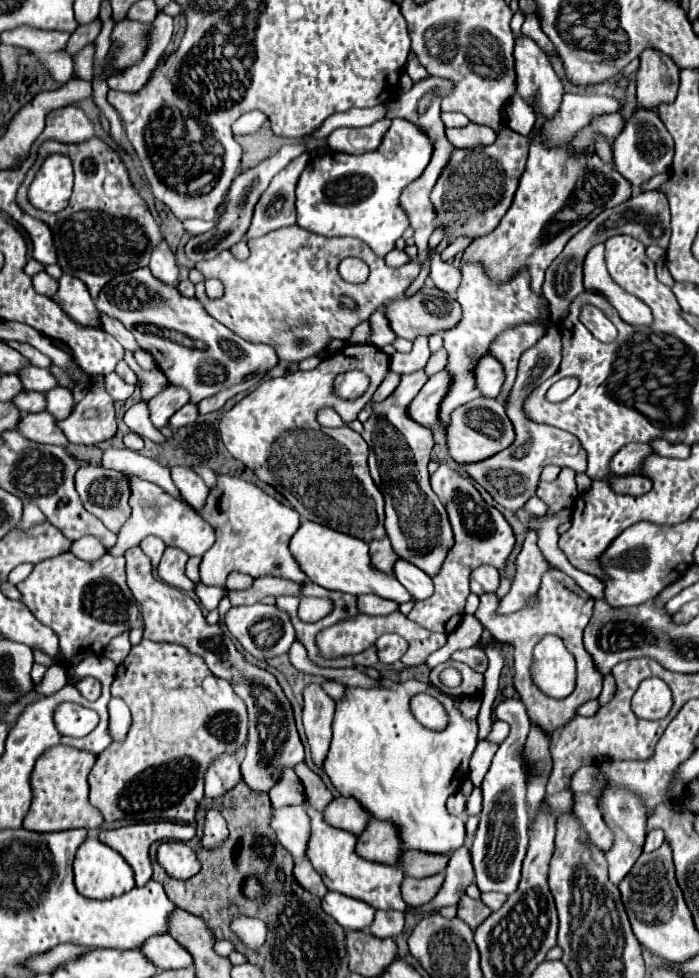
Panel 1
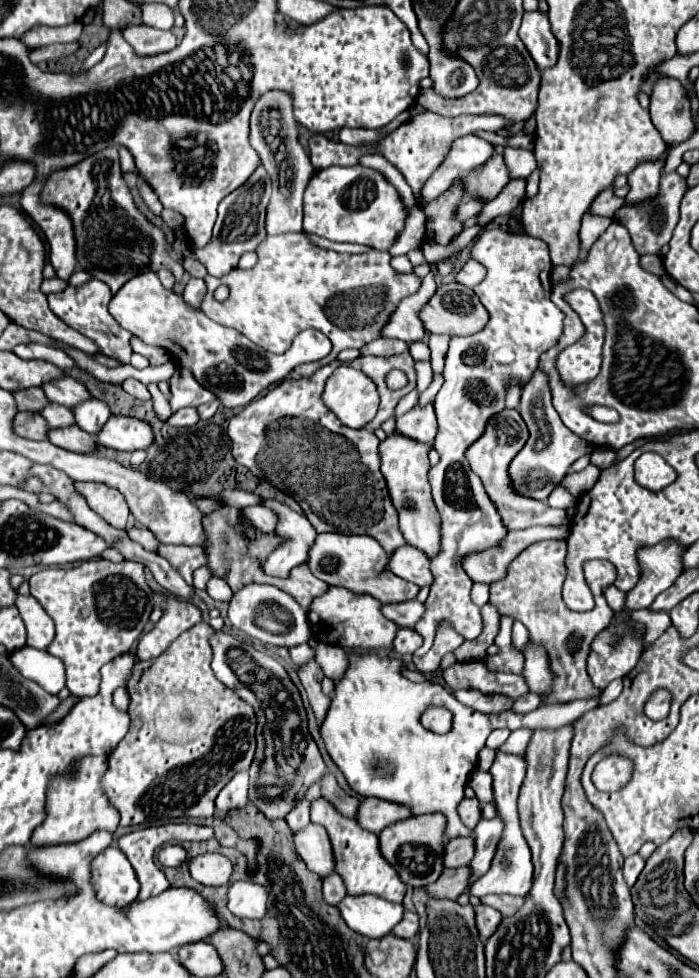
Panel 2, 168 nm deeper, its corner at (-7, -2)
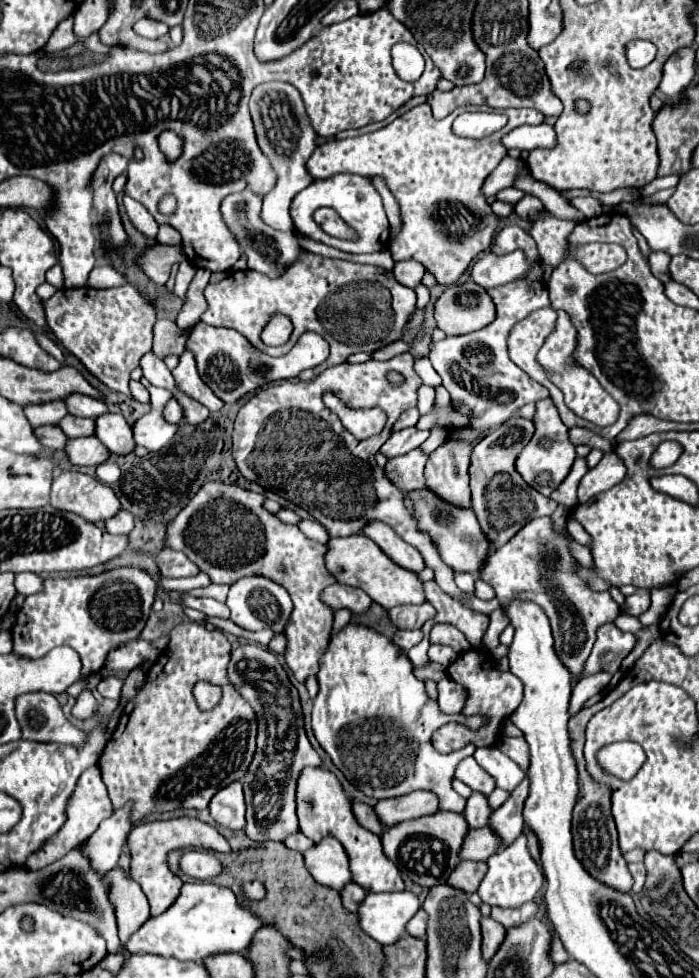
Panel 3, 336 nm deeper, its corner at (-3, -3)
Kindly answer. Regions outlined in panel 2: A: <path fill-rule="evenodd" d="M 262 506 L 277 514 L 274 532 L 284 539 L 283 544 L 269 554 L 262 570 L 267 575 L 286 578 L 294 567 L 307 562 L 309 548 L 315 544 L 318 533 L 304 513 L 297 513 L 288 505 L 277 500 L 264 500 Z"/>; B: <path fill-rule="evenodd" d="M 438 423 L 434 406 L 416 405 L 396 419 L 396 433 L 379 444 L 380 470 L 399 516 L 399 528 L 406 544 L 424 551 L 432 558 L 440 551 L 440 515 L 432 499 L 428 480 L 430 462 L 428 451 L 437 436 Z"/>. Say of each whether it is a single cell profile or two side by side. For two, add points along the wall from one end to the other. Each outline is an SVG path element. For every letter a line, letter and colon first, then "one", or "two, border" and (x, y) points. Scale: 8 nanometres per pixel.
A: one
B: two, border (396, 433), (399, 432), (407, 438), (428, 443), (431, 446)

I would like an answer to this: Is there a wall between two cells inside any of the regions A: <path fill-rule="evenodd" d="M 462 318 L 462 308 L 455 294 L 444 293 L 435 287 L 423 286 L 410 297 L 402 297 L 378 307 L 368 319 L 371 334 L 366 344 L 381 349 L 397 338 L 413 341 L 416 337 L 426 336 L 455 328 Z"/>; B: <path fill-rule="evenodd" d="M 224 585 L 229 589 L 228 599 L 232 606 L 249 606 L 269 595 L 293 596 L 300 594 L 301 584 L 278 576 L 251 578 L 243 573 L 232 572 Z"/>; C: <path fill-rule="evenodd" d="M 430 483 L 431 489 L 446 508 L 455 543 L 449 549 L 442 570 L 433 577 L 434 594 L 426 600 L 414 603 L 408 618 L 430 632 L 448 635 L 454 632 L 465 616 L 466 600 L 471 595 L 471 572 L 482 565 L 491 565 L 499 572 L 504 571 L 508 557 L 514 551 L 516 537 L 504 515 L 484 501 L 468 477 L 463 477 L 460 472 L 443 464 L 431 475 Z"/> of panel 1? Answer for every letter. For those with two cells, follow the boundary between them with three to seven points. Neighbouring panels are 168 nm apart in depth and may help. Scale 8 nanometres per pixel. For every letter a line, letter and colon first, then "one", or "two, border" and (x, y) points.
A: two, border (383, 305), (385, 308), (384, 316), (389, 328), (398, 337)
B: two, border (255, 578), (251, 585), (244, 590), (229, 590)
C: one

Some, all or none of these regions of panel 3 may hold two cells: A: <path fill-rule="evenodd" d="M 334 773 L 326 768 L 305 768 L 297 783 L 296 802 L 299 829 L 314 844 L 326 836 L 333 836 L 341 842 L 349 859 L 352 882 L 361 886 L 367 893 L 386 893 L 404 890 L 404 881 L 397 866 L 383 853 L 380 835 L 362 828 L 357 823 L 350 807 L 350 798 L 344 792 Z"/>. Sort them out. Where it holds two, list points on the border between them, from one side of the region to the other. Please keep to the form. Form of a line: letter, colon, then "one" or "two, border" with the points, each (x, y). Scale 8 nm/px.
A: one

